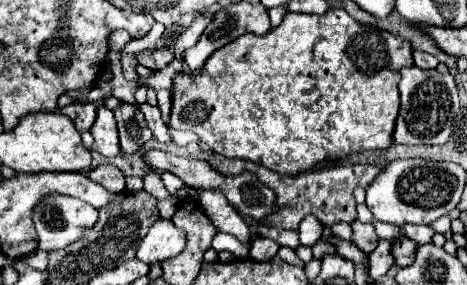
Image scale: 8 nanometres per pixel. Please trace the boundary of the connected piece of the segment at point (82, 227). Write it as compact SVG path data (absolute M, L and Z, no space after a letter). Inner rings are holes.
M52 193L42 197L38 205L32 209L32 221L38 231L38 247L42 251L52 251L52 249L62 249L64 245L70 245L80 237L80 233L90 229L98 221L98 209L76 197Z

